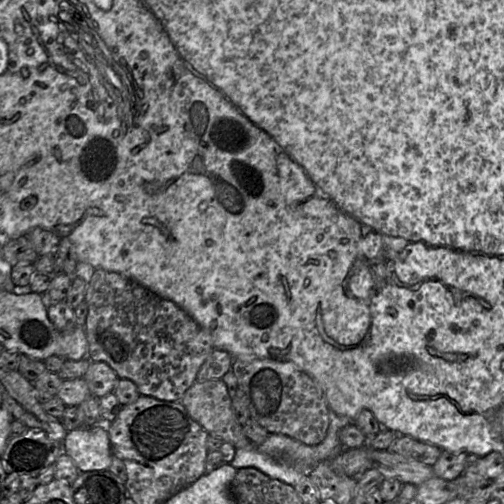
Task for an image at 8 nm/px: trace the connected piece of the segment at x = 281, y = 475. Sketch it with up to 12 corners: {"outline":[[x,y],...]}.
{"outline":[[329,411],[322,442],[306,445],[270,434],[260,445],[236,448],[230,465],[253,467],[295,486],[321,461],[345,448],[346,421]]}

